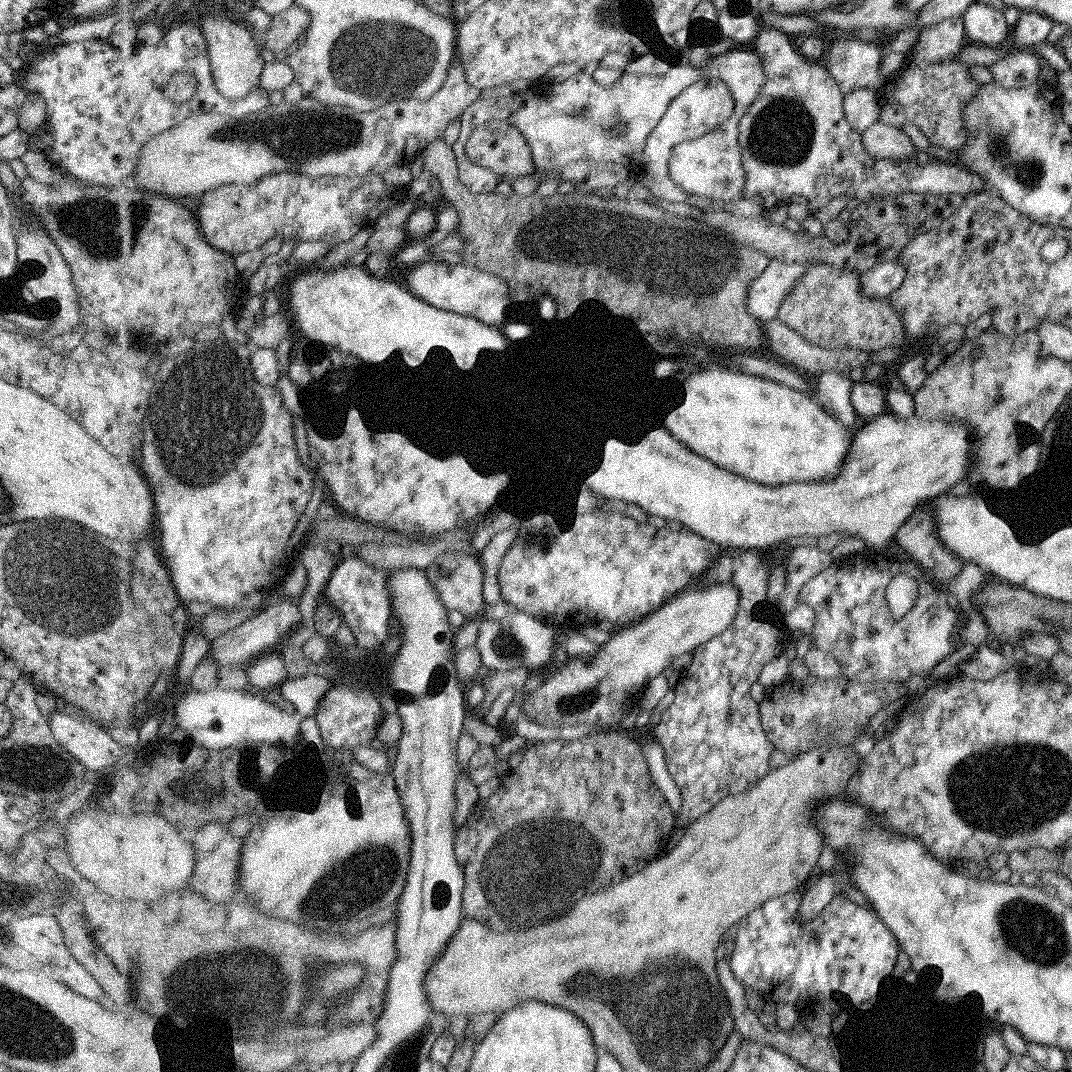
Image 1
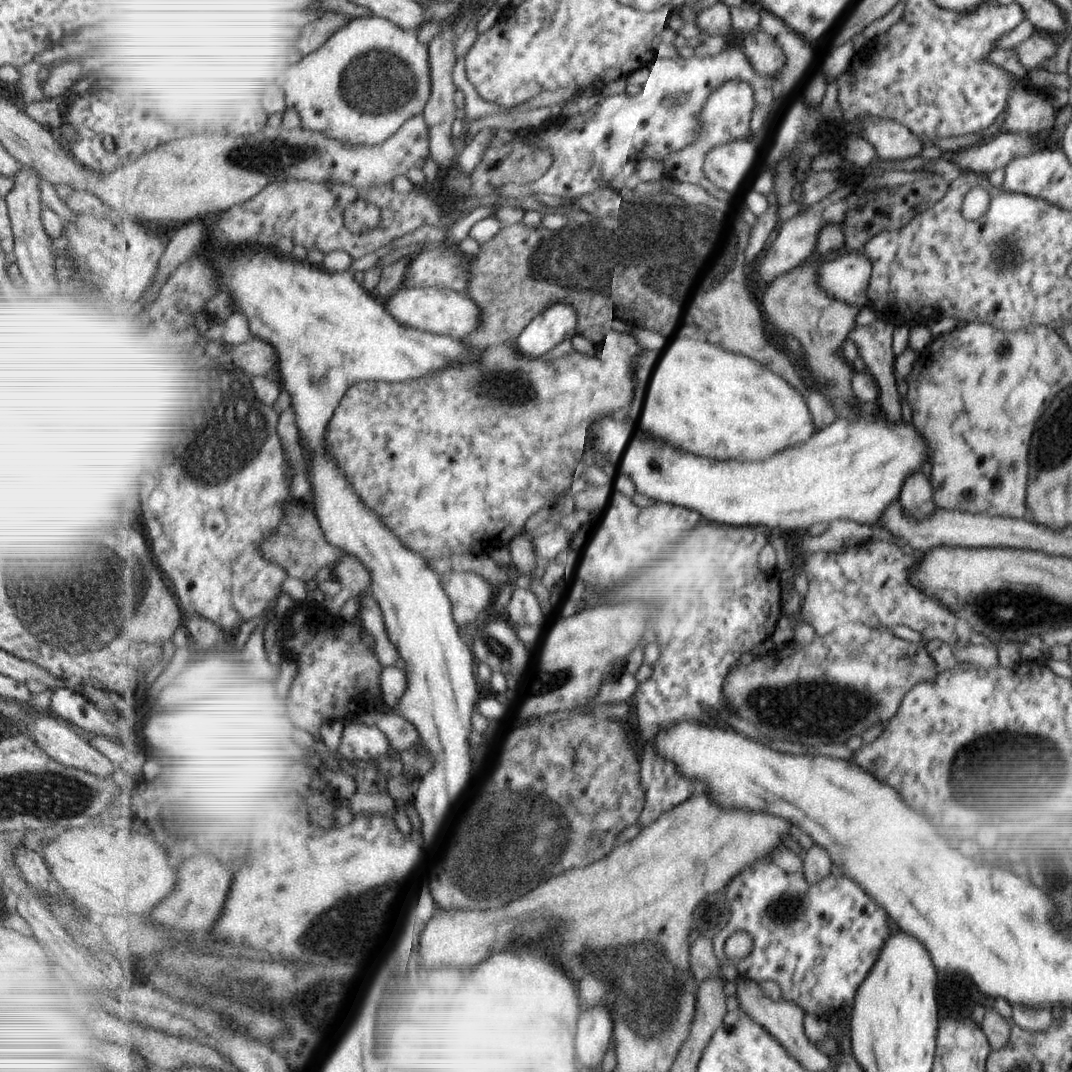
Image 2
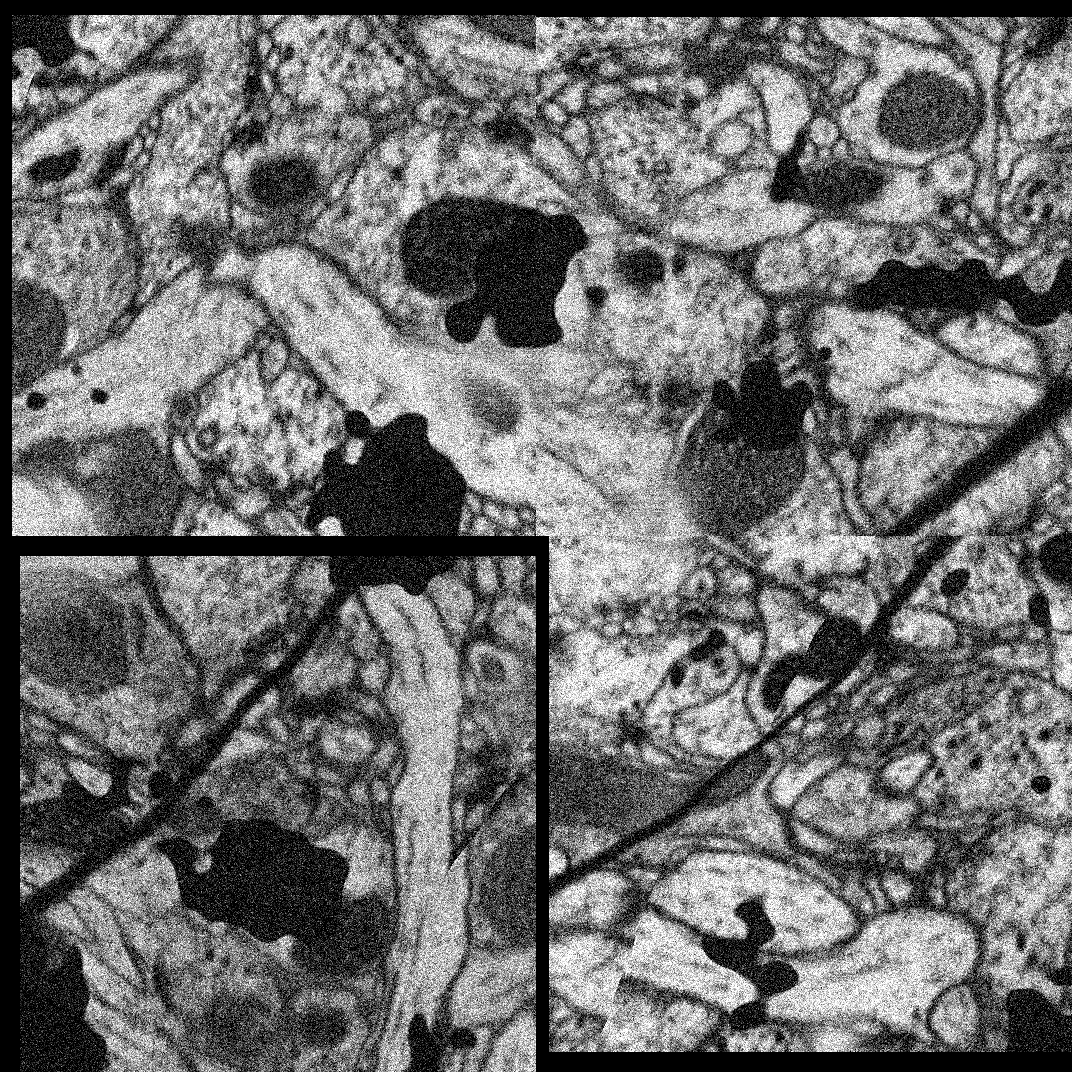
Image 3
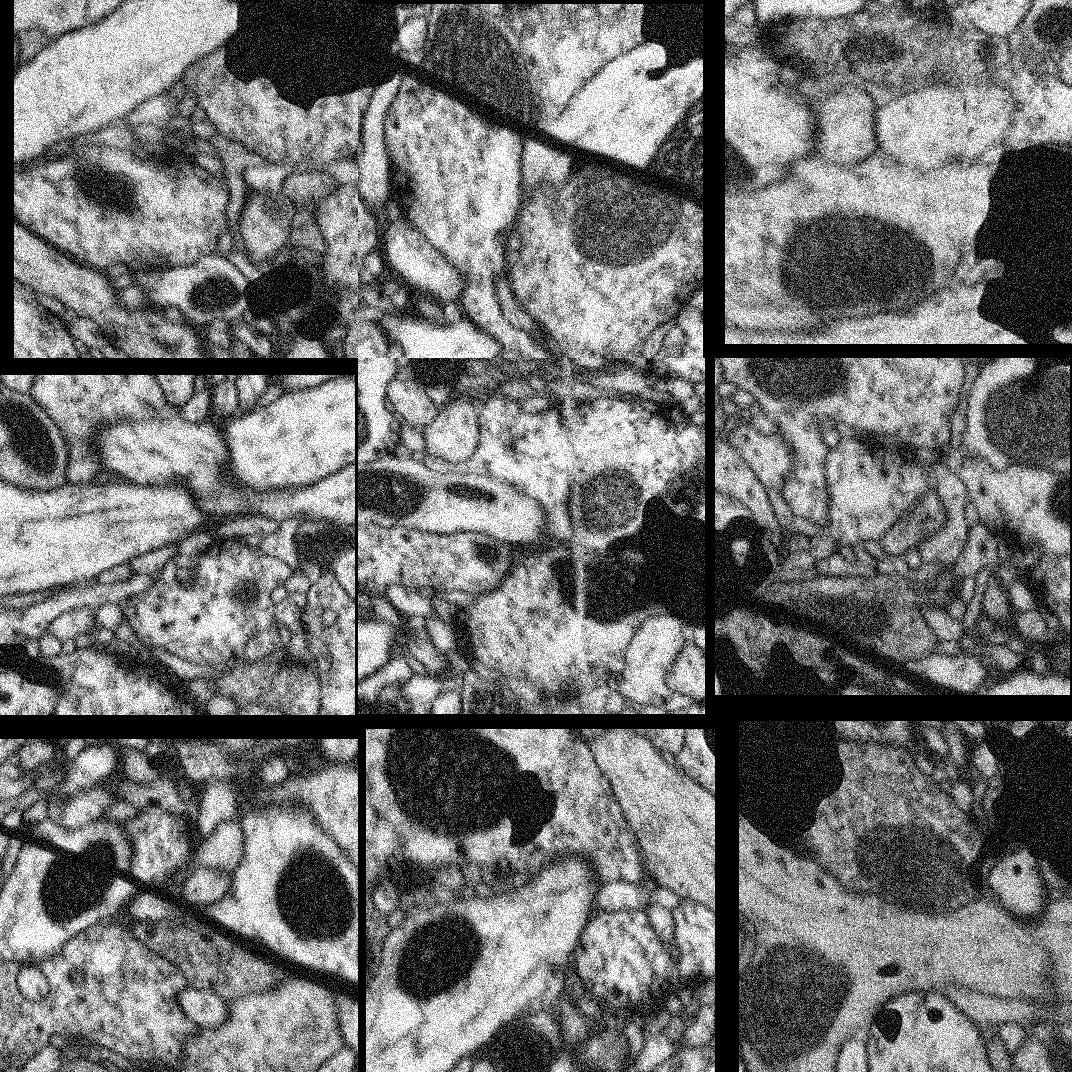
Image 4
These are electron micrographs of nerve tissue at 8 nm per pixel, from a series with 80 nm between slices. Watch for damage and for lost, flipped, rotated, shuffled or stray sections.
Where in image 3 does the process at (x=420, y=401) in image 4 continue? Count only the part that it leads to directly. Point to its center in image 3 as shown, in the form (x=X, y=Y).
(x=849, y=76)

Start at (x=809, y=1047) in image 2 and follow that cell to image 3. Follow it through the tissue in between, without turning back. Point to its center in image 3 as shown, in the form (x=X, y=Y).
(x=249, y=505)

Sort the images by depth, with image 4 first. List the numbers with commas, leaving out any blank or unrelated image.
4, 1, 3, 2

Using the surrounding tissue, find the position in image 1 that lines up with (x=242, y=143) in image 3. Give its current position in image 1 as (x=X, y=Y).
(x=772, y=691)

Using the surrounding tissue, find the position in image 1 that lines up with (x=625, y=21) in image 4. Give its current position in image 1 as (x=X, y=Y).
(x=42, y=363)

